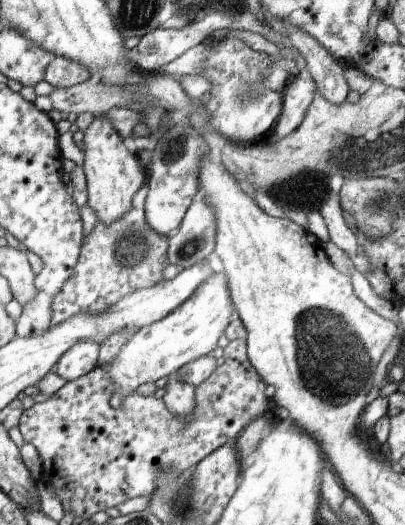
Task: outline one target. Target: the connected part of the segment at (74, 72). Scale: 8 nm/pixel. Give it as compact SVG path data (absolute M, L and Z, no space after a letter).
M56 57L48 66L43 80L54 87L73 87L90 80L89 70L78 61Z

